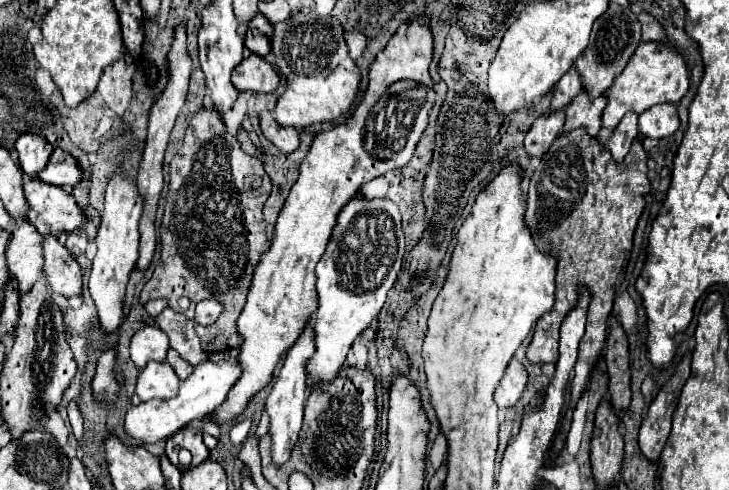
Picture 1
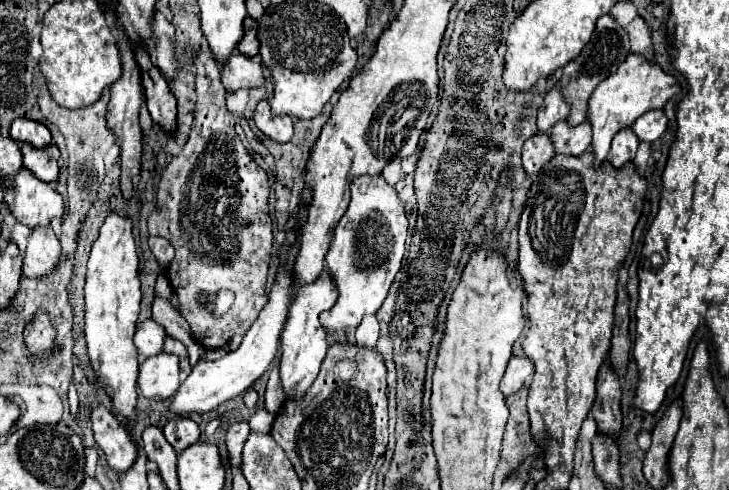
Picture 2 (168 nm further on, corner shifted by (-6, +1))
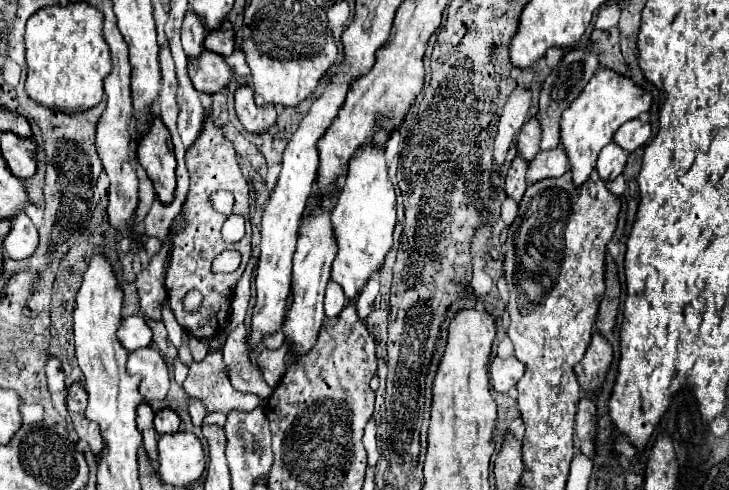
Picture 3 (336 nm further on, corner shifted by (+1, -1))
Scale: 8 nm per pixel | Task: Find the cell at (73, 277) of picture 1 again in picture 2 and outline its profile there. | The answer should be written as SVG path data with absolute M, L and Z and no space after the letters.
M37 226L31 230L27 240L27 250L23 256L23 274L29 278L45 276L53 272L61 254L61 246L57 236L49 226Z

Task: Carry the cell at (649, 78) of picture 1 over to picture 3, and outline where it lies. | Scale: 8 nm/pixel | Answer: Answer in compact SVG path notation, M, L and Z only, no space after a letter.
M600 68L596 72L596 76L586 84L580 96L564 110L560 122L560 142L568 152L570 168L574 174L572 180L576 186L584 184L590 178L590 172L596 166L596 156L608 142L612 142L616 130L624 122L638 118L642 112L648 112L650 106L652 94L640 84L636 84L632 78L622 76L610 68Z

